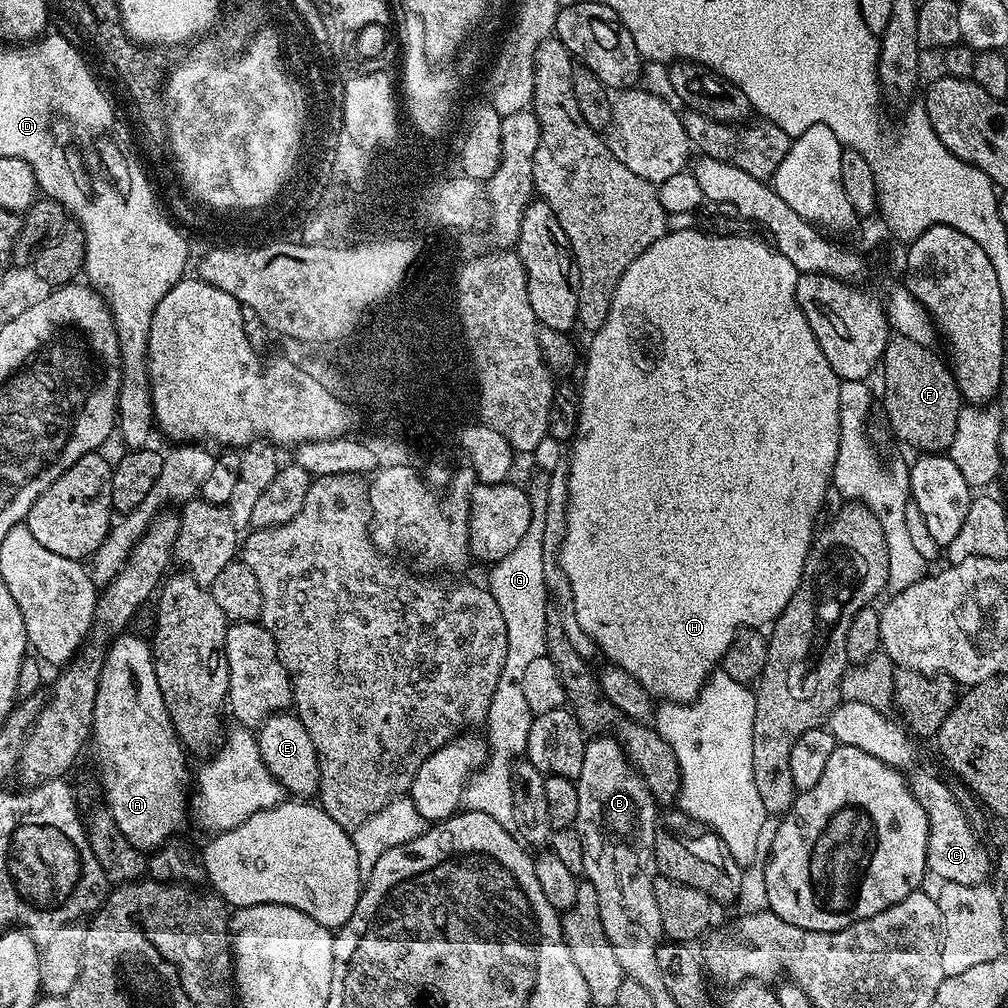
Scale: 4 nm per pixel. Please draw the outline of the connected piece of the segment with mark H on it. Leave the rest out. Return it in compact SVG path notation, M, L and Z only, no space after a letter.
M699 227L690 230L678 230L677 232L667 231L662 238L658 238L622 274L618 286L612 295L610 312L606 314L606 322L597 332L591 333L588 344L588 357L583 357L584 377L580 380L580 400L578 399L578 411L576 413L576 435L571 441L572 457L567 457L568 464L568 486L569 500L568 513L566 514L565 538L561 542L559 566L565 571L569 578L572 590L571 611L575 613L578 626L581 627L593 641L601 653L608 655L607 659L616 664L626 674L640 683L641 688L649 696L660 702L671 702L674 704L689 704L696 698L704 688L704 683L717 671L727 648L735 640L741 629L759 629L762 624L771 625L786 610L790 598L800 585L800 579L804 573L804 563L808 560L808 554L812 551L814 533L817 531L816 519L820 516L820 507L824 499L830 493L832 482L832 471L836 469L838 458L838 442L840 441L840 419L838 418L838 390L841 379L834 374L830 362L826 362L826 354L818 346L818 338L814 338L814 330L806 322L802 310L796 301L796 267L785 258L782 253L777 252L775 247L763 244L760 240L751 240L748 234L739 236L714 236L711 232L701 230Z

